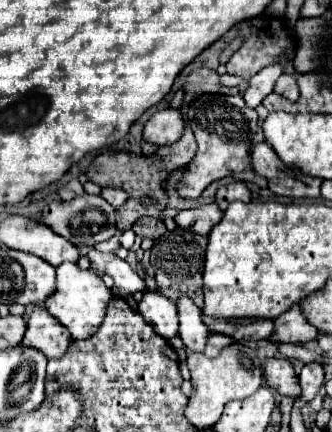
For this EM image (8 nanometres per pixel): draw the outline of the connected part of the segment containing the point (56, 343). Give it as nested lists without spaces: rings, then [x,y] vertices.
[[[35,305],[21,343],[27,347],[37,347],[47,355],[47,359],[51,359],[59,357],[59,353],[67,349],[67,345],[71,343],[71,335],[43,305]]]

